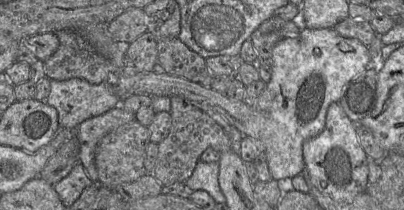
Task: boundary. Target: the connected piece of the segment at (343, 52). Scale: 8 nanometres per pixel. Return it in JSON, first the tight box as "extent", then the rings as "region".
{"extent":[253,27,372,179],"region":[[[304,27],[296,37],[279,41],[272,49],[271,79],[253,109],[259,124],[259,145],[272,179],[293,178],[305,172],[303,143],[324,129],[329,105],[338,102],[344,86],[372,67],[368,46],[339,35],[334,28]]]}

